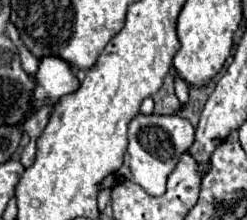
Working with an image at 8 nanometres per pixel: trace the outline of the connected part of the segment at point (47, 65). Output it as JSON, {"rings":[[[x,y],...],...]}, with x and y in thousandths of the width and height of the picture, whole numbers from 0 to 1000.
{"rings":[[[186,259],[186,277],[162,277],[162,314],[138,359],[146,359],[138,486],[170,477],[170,459],[219,477],[235,441],[291,423],[324,386],[283,295],[267,295],[267,277],[235,259]]]}

